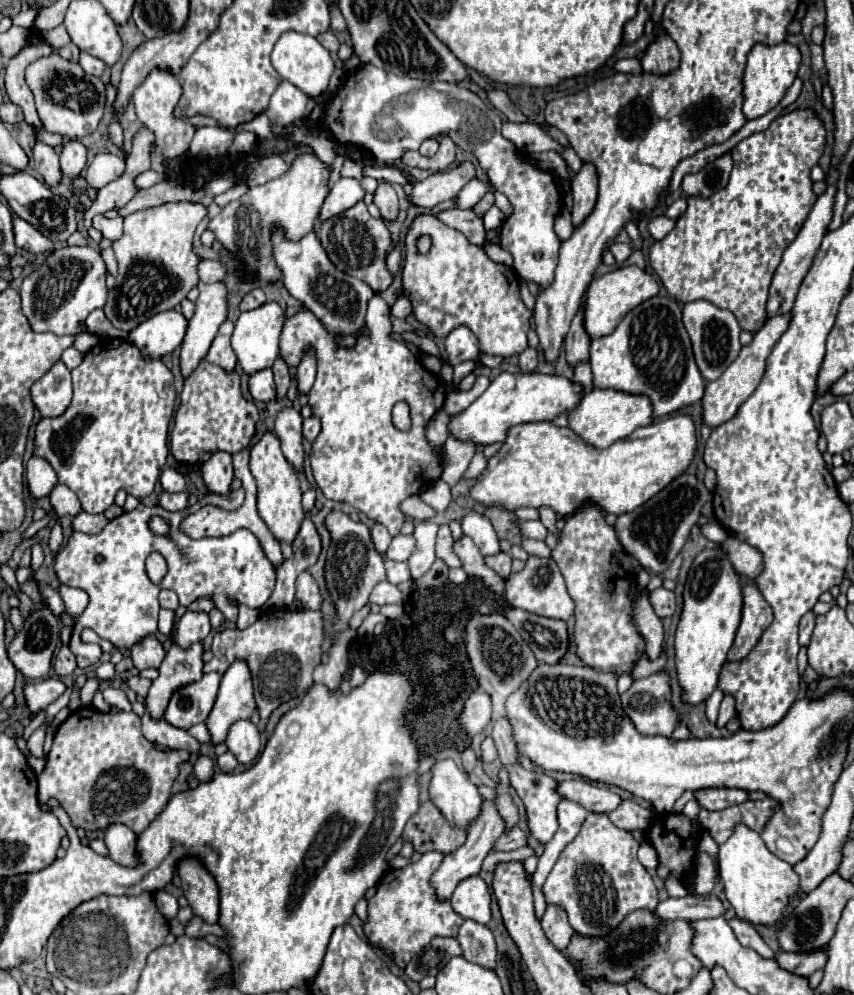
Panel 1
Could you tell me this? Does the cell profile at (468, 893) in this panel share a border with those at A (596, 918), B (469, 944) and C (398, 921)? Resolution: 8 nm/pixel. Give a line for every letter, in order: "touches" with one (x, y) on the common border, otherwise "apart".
A: apart
B: touches (475, 921)
C: touches (455, 911)

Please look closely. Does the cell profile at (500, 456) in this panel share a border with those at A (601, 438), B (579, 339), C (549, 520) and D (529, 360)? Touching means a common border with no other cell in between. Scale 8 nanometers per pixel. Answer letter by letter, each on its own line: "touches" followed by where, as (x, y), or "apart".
A: touches (611, 443)
B: apart
C: touches (550, 509)
D: apart

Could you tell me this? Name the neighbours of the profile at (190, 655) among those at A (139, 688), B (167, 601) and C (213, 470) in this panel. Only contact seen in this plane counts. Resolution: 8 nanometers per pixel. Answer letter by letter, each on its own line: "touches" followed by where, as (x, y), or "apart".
A: touches (148, 690)
B: apart
C: apart

